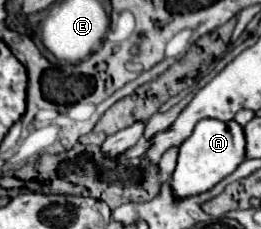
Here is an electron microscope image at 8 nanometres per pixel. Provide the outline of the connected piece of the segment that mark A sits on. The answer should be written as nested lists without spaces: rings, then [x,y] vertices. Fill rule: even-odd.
[[[203,119],[195,125],[191,137],[187,137],[179,149],[177,167],[173,171],[173,191],[177,197],[199,195],[209,191],[223,177],[233,173],[245,159],[245,133],[237,121],[219,121],[219,119]]]

